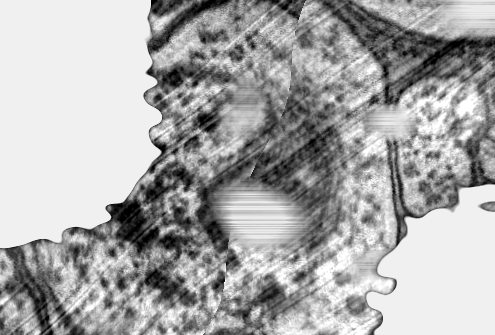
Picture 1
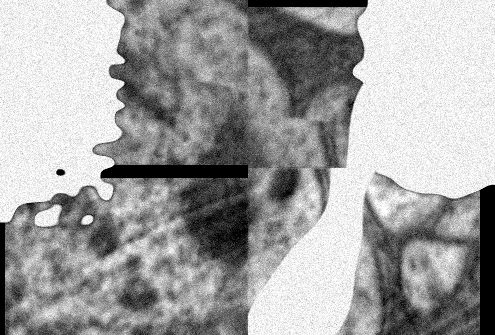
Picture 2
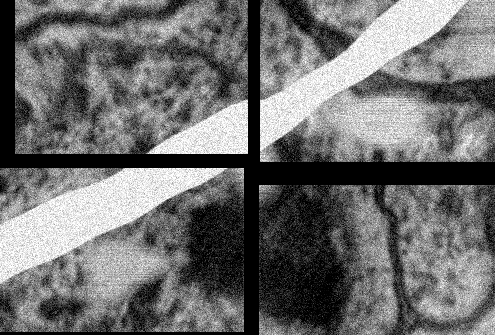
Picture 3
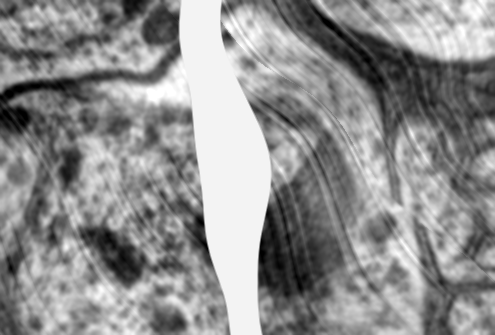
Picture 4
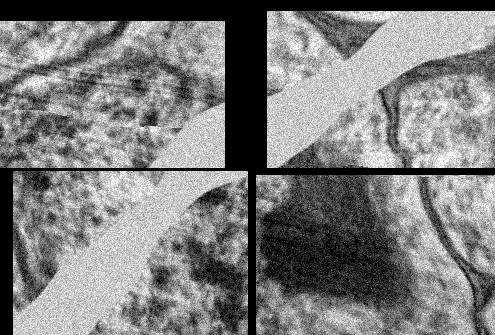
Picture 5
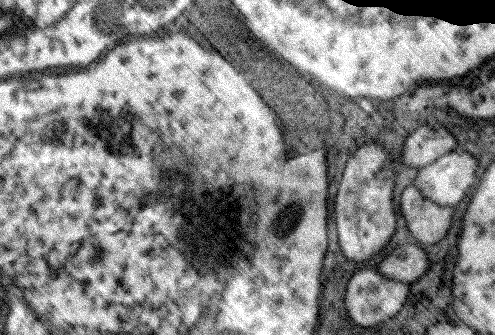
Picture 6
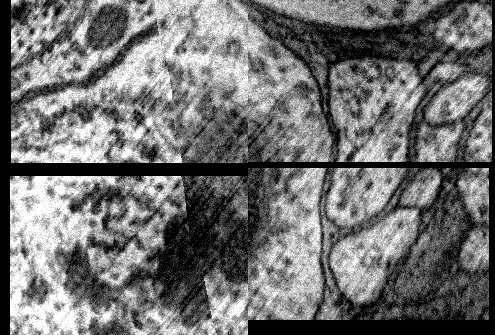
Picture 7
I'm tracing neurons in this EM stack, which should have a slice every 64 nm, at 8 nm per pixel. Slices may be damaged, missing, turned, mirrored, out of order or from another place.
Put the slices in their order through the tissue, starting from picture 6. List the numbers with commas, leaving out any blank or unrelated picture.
6, 2, 4, 1, 7, 5, 3

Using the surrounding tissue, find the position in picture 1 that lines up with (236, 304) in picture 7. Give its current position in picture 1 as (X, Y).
(290, 265)

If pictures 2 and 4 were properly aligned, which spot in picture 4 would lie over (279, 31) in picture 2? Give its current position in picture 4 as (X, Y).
(365, 53)

